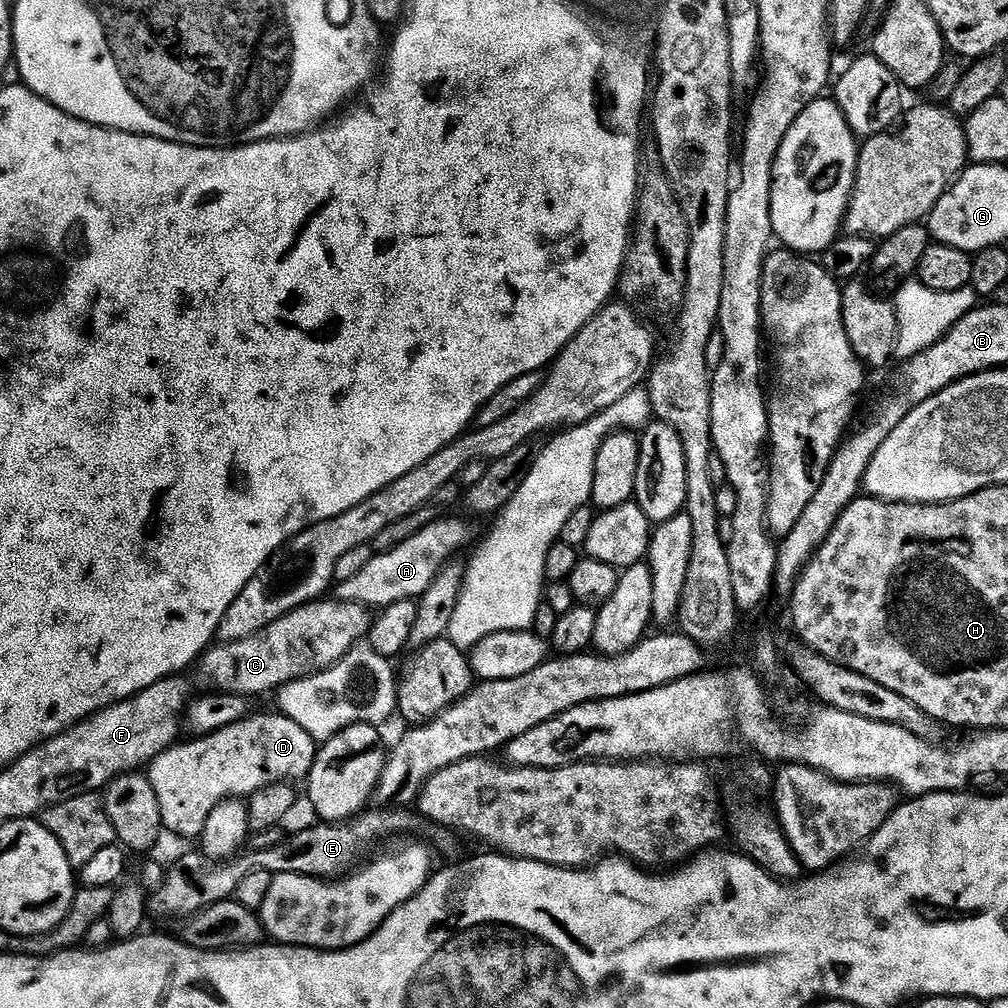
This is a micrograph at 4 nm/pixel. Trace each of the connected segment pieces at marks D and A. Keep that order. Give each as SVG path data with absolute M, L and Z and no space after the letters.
M253 714L226 726L222 730L212 732L208 736L196 736L183 742L177 742L162 754L153 758L147 767L146 775L151 778L152 785L159 796L160 818L165 829L177 832L180 836L199 837L206 826L206 818L224 800L233 798L251 798L256 792L271 786L294 780L294 777L307 777L316 761L316 752L308 752L310 737L298 722L285 714L278 716L259 716Z
M436 520L425 528L417 530L413 536L405 538L401 544L393 546L389 552L373 555L371 562L349 581L338 584L339 599L354 600L369 610L383 610L391 604L403 600L420 598L434 582L434 578L453 559L459 548L468 544L468 524L464 520Z

